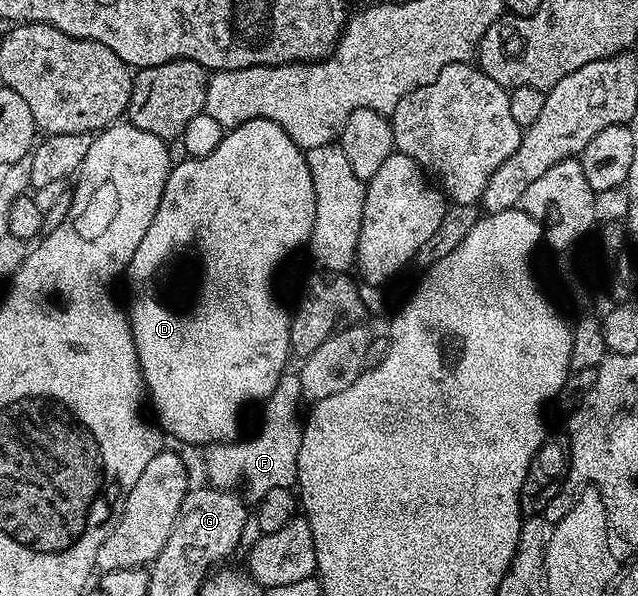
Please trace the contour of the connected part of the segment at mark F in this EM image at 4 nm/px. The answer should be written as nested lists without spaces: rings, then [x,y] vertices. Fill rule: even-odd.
[[[282,374],[265,401],[263,425],[251,439],[221,442],[205,450],[206,481],[212,488],[235,489],[242,479],[245,481],[246,496],[253,501],[260,500],[267,492],[276,488],[292,488],[297,481],[298,455],[305,430],[305,409],[302,397],[302,381],[298,374]]]

